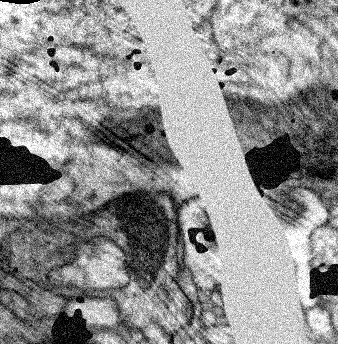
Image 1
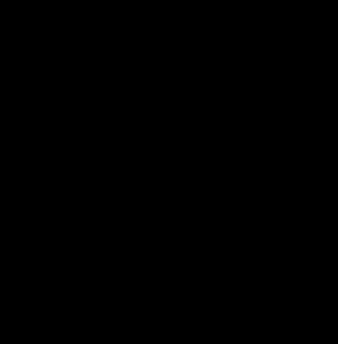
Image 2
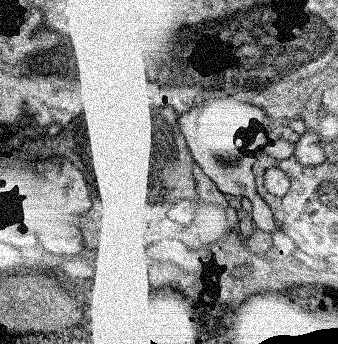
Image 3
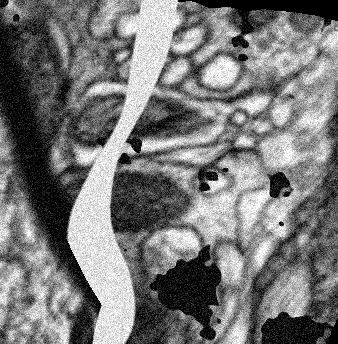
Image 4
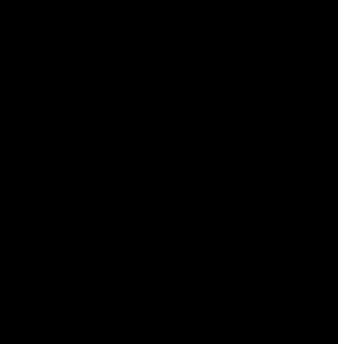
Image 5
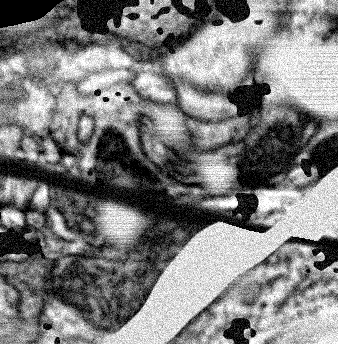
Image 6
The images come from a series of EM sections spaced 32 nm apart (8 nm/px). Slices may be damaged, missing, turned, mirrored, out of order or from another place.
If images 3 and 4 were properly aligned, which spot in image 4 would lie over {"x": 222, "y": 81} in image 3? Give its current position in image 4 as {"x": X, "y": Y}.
{"x": 55, "y": 119}

